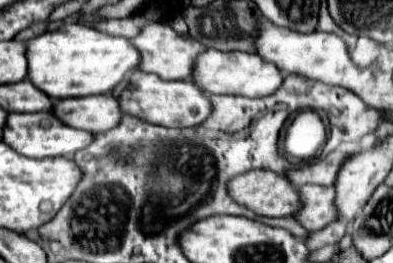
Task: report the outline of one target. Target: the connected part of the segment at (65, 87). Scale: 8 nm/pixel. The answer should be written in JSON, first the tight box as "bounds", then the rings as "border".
{"bounds":[26,24,138,100],"border":[[[64,24],[54,32],[46,32],[42,36],[36,36],[26,42],[26,58],[28,58],[28,80],[38,86],[50,100],[68,98],[68,96],[90,96],[90,94],[104,94],[110,92],[116,84],[122,82],[122,78],[138,68],[138,54],[134,46],[126,38],[120,36],[108,36],[104,32],[98,32],[84,24]]]}

